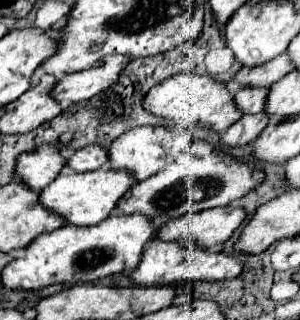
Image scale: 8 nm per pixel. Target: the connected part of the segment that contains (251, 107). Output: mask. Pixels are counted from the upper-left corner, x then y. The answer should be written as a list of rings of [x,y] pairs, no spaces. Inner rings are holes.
[[[239,88],[233,98],[241,114],[257,114],[259,110],[263,110],[265,96],[267,96],[267,90],[263,88]]]

